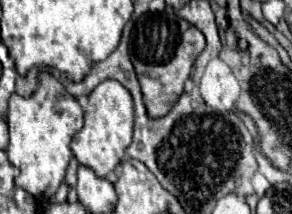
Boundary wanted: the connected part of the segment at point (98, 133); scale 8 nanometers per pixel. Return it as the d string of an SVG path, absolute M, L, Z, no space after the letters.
M108 78L100 82L88 96L84 126L72 138L72 152L78 162L92 168L98 176L106 176L110 170L114 170L132 142L132 118L132 94L118 80Z

